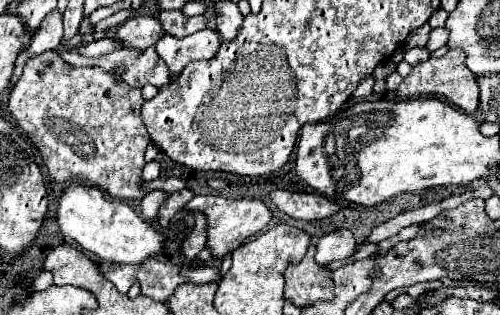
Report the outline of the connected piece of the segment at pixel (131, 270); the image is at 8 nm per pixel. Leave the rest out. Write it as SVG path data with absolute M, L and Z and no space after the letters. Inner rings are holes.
M120 265L120 267L116 267L114 271L108 271L106 273L106 277L120 289L120 293L122 291L126 291L134 281L136 281L136 271L138 271L138 267L134 267L134 265Z

